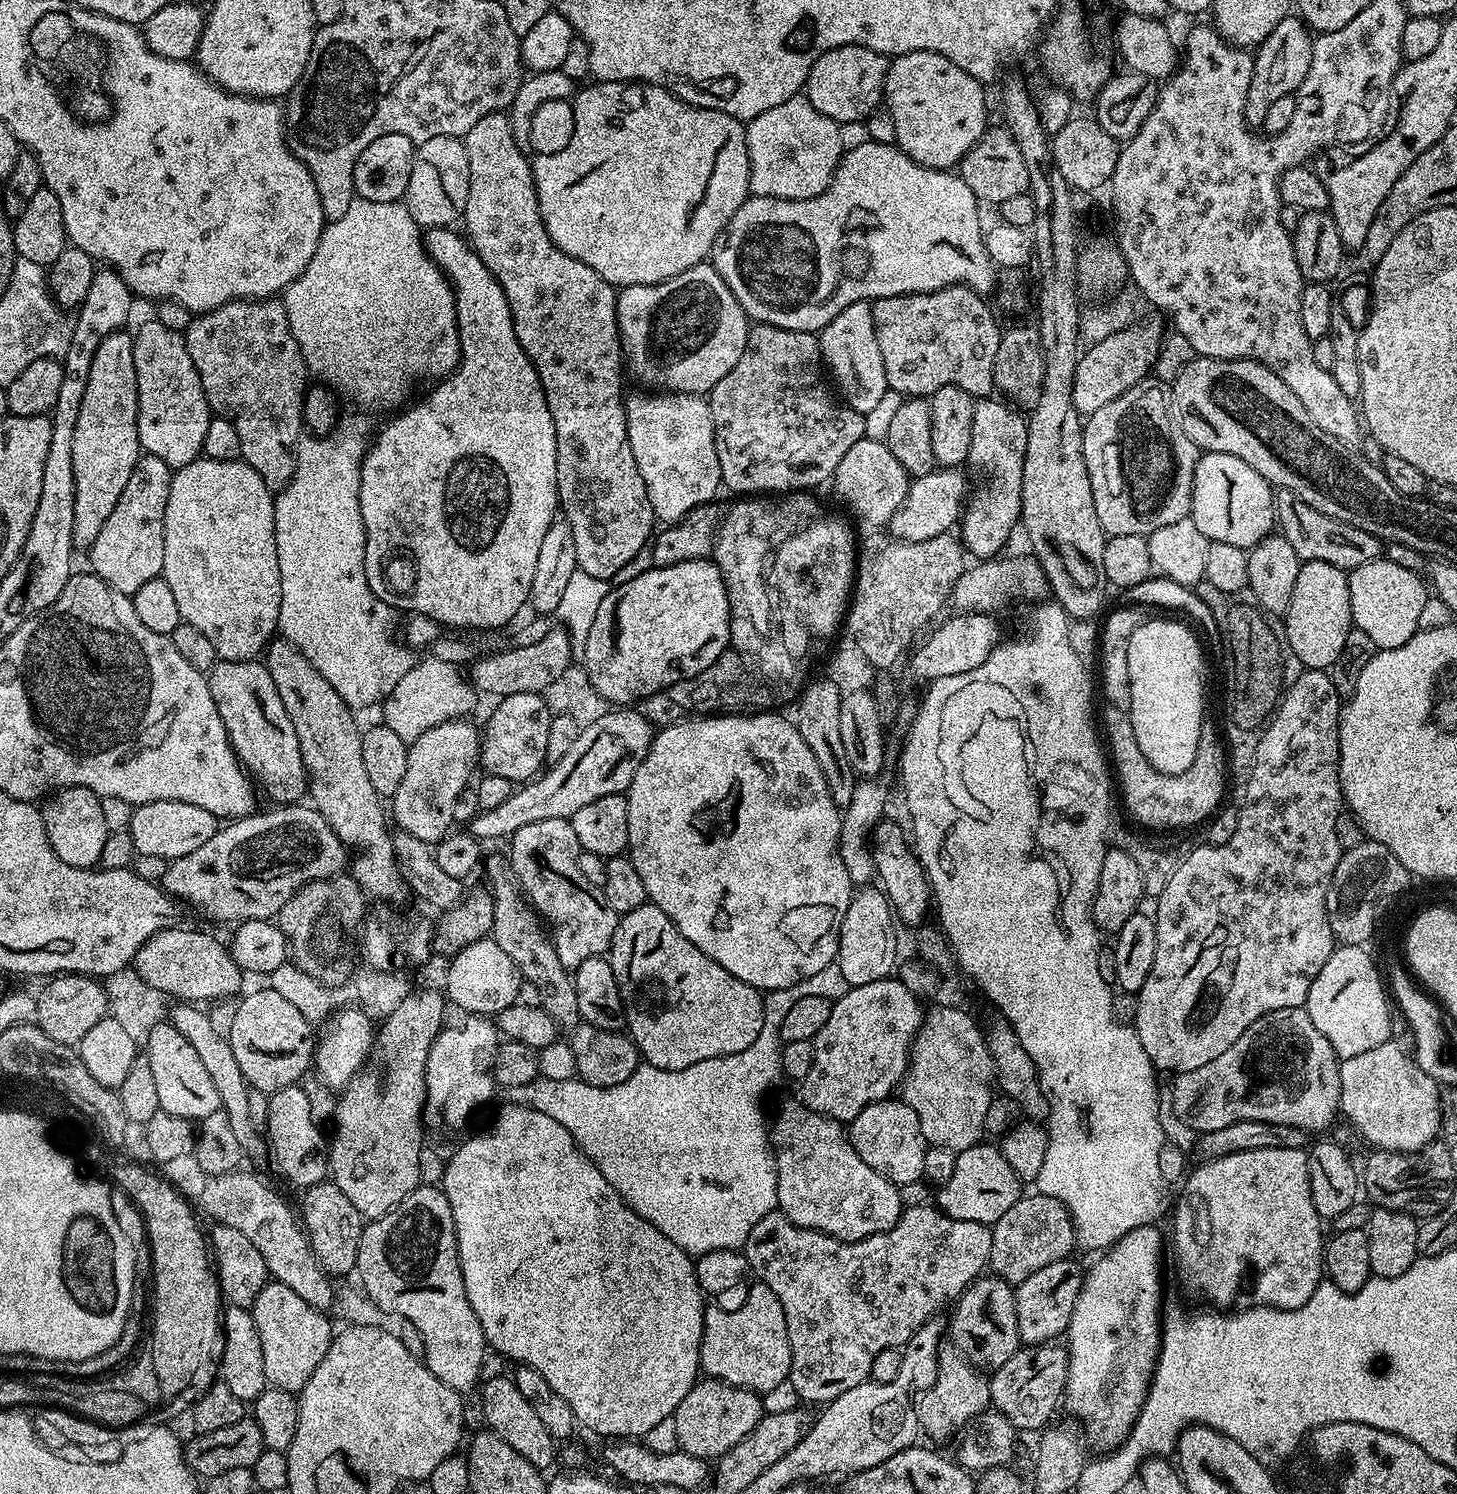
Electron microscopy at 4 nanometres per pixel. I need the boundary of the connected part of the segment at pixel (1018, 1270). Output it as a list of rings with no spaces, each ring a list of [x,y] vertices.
[[[1039,1194],[1021,1195],[1019,1200],[998,1218],[996,1224],[991,1225],[992,1245],[990,1246],[990,1258],[988,1259],[988,1268],[1001,1280],[1007,1284],[1017,1285],[1026,1282],[1030,1274],[1042,1270],[1042,1266],[1050,1266],[1050,1262],[1069,1259],[1071,1248],[1076,1244],[1076,1231],[1072,1225],[1072,1215],[1066,1210],[1066,1206],[1060,1200],[1055,1200],[1049,1196]]]

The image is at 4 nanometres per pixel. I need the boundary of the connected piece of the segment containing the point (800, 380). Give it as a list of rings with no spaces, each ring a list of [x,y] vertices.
[[[753,323],[748,329],[742,358],[738,358],[734,370],[730,370],[730,374],[726,374],[726,378],[714,385],[706,396],[714,418],[714,446],[718,450],[723,487],[742,492],[738,494],[789,494],[814,490],[812,488],[819,484],[827,485],[850,446],[865,439],[864,413],[849,408],[830,388],[828,393],[827,387],[817,333]]]

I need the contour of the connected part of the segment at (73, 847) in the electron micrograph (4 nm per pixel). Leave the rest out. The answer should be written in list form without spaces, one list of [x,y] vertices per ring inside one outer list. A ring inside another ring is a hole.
[[[72,787],[57,791],[50,799],[52,800],[46,806],[43,805],[41,816],[55,853],[67,865],[75,868],[95,867],[109,835],[98,795],[84,787]]]

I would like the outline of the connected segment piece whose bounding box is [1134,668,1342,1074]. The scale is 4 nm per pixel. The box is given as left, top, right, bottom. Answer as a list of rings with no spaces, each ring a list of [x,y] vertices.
[[[1310,668],[1301,671],[1301,676],[1289,683],[1280,706],[1276,709],[1267,727],[1260,736],[1254,754],[1252,773],[1243,785],[1244,805],[1238,808],[1238,826],[1234,830],[1234,838],[1225,844],[1201,843],[1193,847],[1187,858],[1174,870],[1170,882],[1166,882],[1166,890],[1155,897],[1156,933],[1158,934],[1158,950],[1154,950],[1154,966],[1150,966],[1150,978],[1142,982],[1142,990],[1135,993],[1136,1021],[1134,1027],[1142,1042],[1142,1050],[1146,1050],[1152,1059],[1152,1067],[1161,1073],[1177,1074],[1195,1070],[1206,1062],[1213,1062],[1218,1055],[1225,1053],[1247,1028],[1267,1012],[1286,1010],[1287,1008],[1303,1008],[1308,1003],[1310,986],[1314,986],[1314,978],[1318,978],[1318,970],[1326,966],[1326,958],[1330,958],[1338,941],[1330,930],[1328,911],[1326,910],[1326,894],[1332,881],[1334,870],[1342,855],[1340,836],[1336,833],[1336,819],[1342,812],[1342,793],[1340,791],[1340,713],[1342,697],[1334,686],[1331,675],[1327,671]]]

